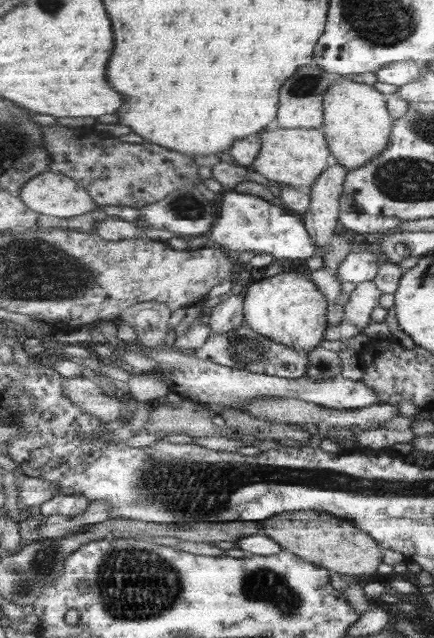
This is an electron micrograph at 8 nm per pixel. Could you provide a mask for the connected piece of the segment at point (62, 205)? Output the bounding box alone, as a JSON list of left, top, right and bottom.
[20,170,99,219]

